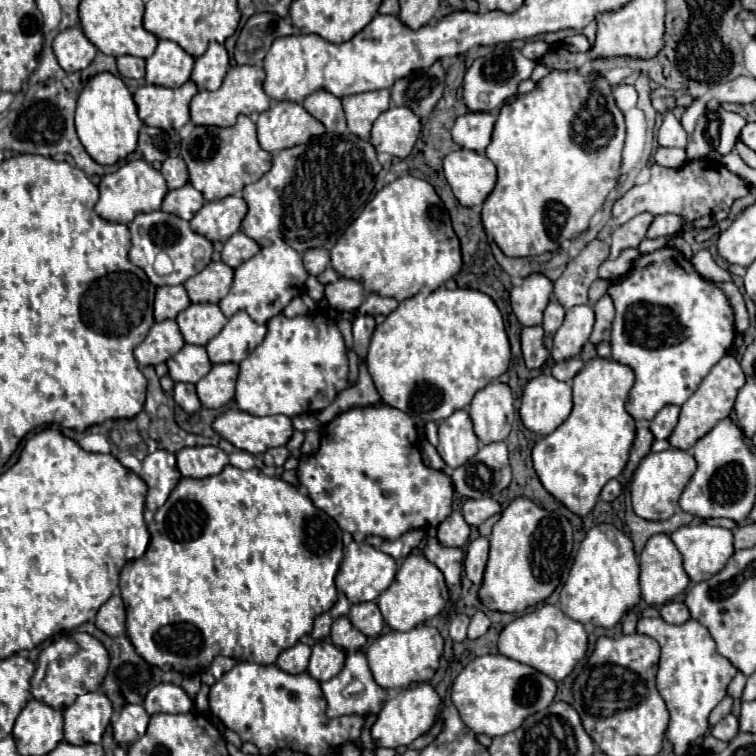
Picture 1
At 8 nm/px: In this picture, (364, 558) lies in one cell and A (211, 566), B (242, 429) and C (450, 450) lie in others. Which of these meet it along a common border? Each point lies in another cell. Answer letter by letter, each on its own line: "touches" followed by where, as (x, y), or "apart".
A: touches (337, 570)
B: apart
C: apart

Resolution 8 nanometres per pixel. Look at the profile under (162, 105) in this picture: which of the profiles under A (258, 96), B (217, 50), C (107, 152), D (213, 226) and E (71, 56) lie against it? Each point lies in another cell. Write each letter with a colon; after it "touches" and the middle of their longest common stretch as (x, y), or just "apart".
A: touches (189, 105)
B: touches (194, 83)
C: touches (136, 109)
D: apart
E: apart

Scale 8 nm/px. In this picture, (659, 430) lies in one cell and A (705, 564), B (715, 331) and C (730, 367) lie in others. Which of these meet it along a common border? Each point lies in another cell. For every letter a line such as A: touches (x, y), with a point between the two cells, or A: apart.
A: apart
B: touches (663, 407)
C: touches (676, 424)

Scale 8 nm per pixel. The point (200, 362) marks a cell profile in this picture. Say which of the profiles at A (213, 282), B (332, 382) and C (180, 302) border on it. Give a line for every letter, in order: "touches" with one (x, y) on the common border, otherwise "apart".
A: apart
B: apart
C: apart

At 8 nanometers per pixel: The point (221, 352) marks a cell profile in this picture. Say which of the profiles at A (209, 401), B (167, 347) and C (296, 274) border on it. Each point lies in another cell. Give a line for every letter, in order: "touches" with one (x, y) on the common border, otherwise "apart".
A: touches (227, 362)
B: apart
C: touches (248, 315)

